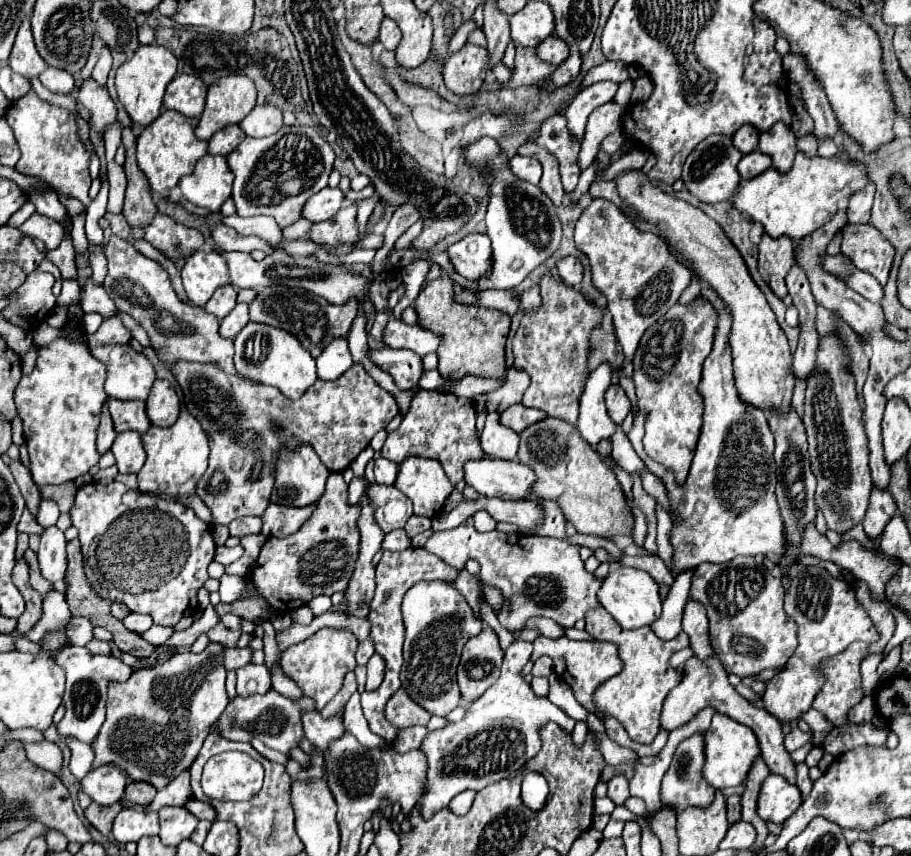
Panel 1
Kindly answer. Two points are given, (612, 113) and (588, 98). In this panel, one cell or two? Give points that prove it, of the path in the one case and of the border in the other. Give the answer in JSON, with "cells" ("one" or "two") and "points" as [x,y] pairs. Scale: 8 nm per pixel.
{"cells":"two","points":[[580,144],[585,136],[589,115],[597,107],[613,100]]}

